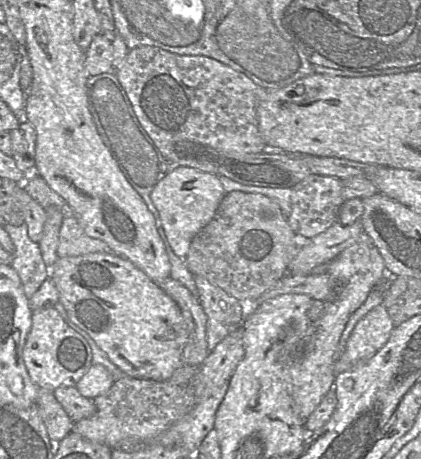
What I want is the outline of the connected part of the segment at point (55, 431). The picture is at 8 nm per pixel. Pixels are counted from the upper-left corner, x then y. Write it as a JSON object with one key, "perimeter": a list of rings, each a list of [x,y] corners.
{"perimeter":[[[39,390],[35,405],[51,441],[62,441],[72,432],[74,422],[56,400],[52,391]]]}

